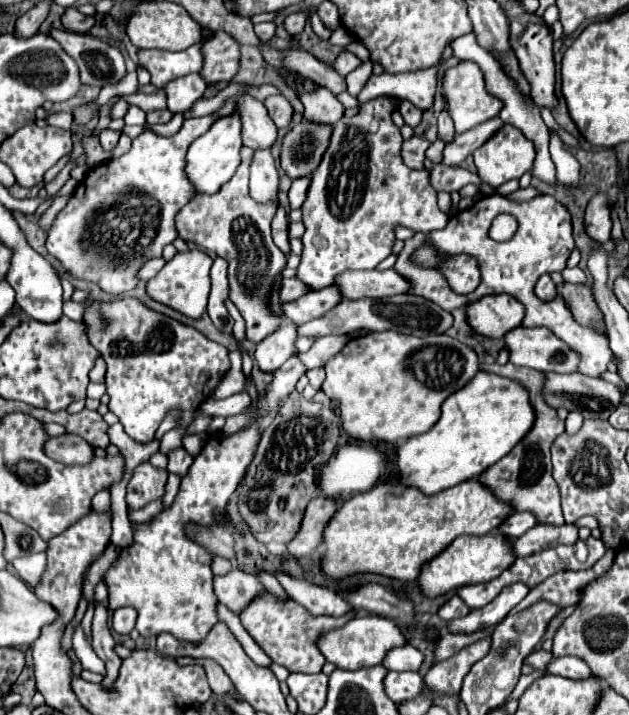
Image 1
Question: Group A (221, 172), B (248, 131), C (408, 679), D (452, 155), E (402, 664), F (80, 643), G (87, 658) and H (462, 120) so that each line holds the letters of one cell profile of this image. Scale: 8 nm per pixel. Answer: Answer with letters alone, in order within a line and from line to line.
A
B
C
D
E
F G
H

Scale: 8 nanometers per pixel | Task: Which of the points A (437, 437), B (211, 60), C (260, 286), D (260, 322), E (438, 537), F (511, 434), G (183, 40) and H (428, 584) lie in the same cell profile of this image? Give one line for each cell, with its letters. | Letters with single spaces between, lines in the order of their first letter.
A F
B
C D
E
G
H

